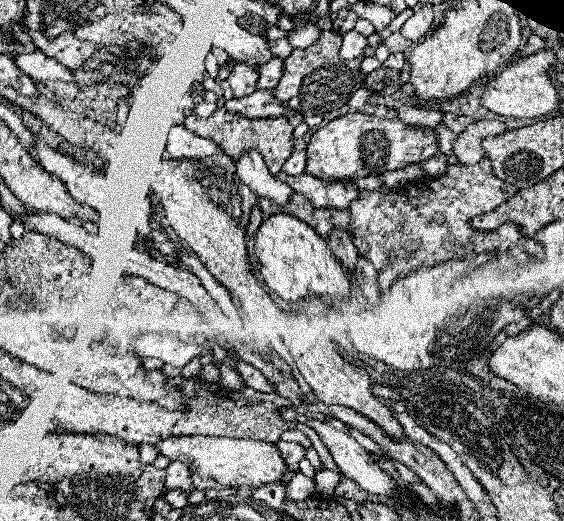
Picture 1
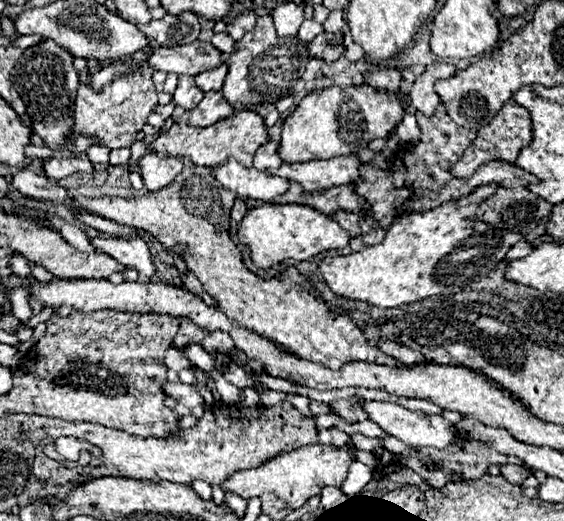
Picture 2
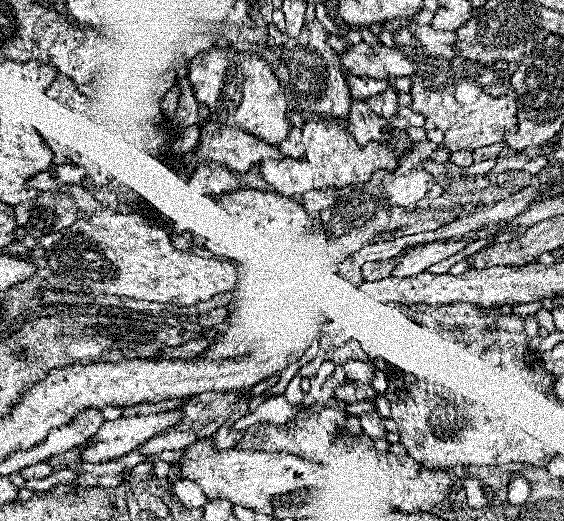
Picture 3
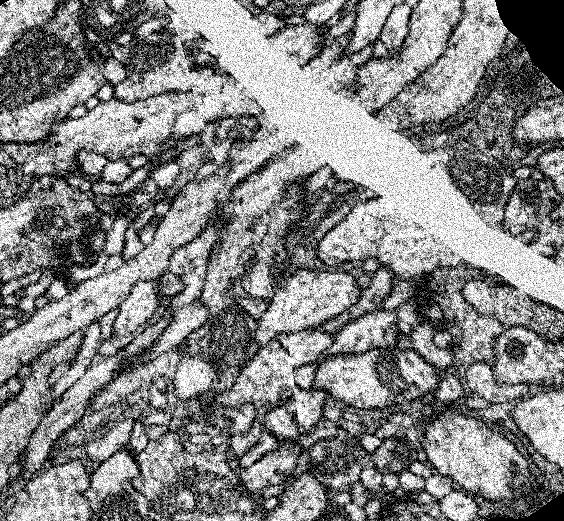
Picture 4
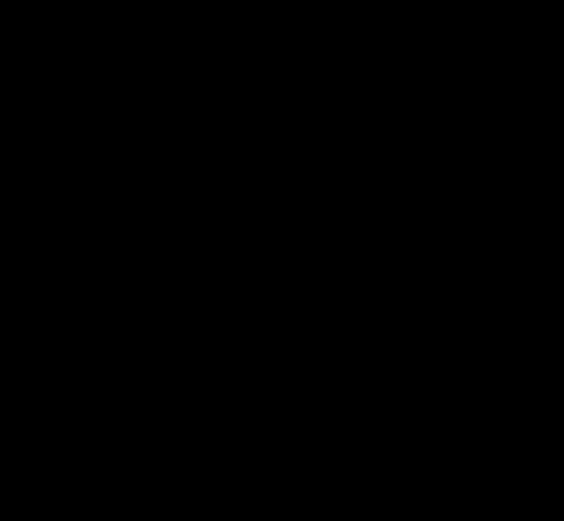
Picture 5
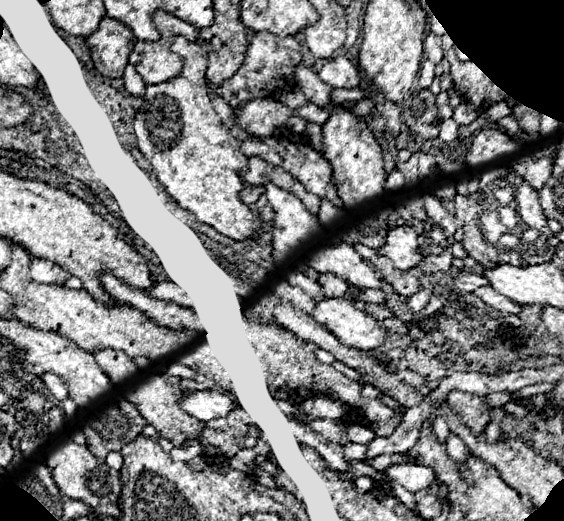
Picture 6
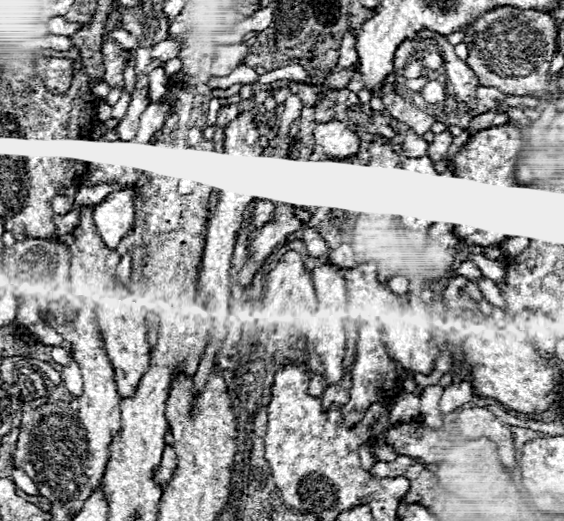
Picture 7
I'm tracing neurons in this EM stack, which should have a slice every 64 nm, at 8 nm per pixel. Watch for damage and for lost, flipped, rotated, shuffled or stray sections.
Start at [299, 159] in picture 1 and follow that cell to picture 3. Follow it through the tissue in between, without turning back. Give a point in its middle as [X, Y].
[294, 146]

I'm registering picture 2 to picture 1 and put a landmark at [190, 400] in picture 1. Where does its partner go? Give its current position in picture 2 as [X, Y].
[219, 437]

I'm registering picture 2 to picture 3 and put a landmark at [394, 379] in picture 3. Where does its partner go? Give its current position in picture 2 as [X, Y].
[154, 355]

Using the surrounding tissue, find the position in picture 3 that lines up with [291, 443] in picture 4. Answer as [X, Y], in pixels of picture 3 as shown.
[340, 72]

